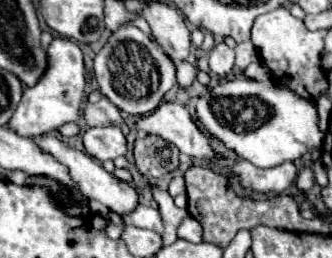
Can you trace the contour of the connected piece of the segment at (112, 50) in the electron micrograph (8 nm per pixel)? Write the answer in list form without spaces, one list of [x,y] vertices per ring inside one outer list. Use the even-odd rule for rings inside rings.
[[[123,25],[113,31],[95,57],[95,77],[101,93],[129,115],[147,115],[159,107],[163,95],[177,83],[175,65],[165,51],[135,25]]]

